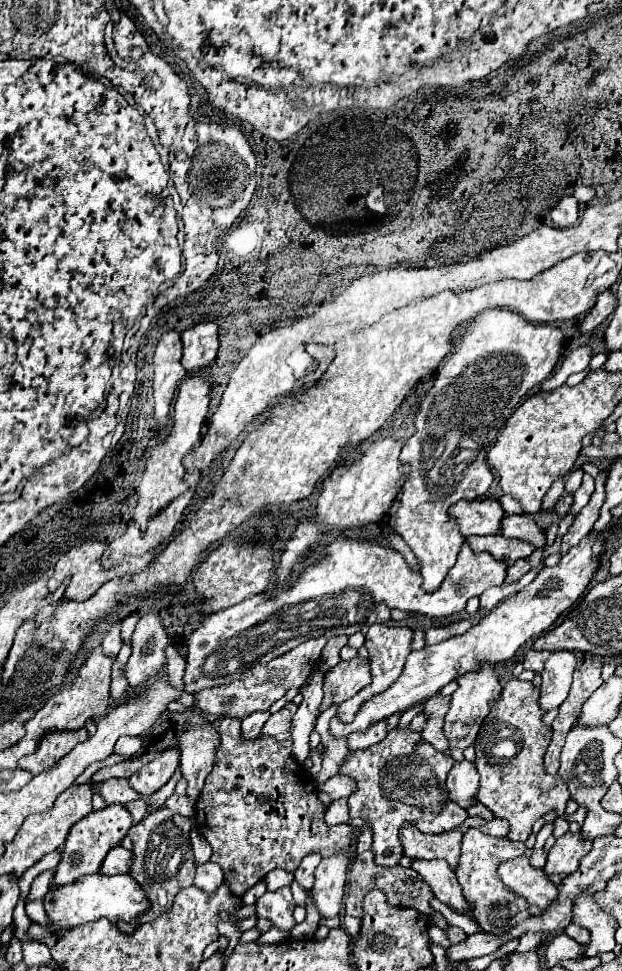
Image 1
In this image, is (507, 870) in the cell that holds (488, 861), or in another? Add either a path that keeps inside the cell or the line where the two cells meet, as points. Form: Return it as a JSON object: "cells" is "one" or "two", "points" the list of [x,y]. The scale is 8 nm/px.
{"cells":"two","points":[[525,855],[502,861],[498,865],[497,874],[501,882],[509,890],[512,890],[513,894],[526,899],[528,904]]}

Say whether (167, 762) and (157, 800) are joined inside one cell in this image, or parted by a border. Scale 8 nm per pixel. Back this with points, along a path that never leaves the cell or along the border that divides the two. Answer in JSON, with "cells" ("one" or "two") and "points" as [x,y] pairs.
{"cells":"two","points":[[147,800],[147,798],[150,798],[156,791],[158,791],[158,789],[161,789],[172,778],[172,775],[177,770],[179,770]]}

